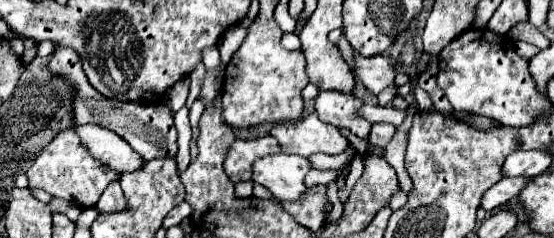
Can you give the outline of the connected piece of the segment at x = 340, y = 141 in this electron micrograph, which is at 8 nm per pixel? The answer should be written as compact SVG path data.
M317 113L307 115L299 123L275 125L271 135L281 143L283 153L311 157L313 153L335 155L349 147L349 139L335 127L319 119Z

